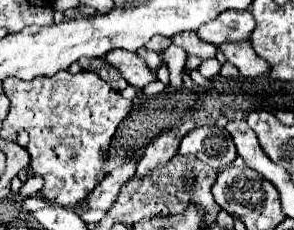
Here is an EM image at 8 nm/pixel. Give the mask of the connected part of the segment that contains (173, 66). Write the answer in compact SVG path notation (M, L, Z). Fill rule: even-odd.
M176 45L166 47L160 55L170 71L170 85L180 89L182 87L182 69L184 69L184 61L188 59L188 55L184 51L180 51L180 47L176 47Z

